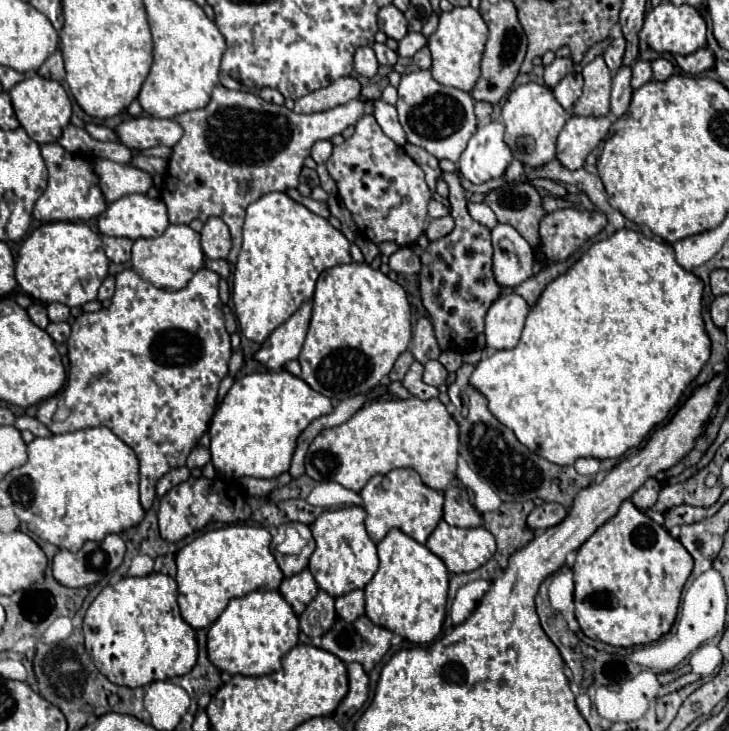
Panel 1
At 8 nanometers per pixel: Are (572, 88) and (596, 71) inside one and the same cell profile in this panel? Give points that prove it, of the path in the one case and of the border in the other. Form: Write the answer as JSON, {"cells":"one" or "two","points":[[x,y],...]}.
{"cells":"two","points":[[570,113],[572,112],[572,109],[574,108],[576,101],[578,101],[578,99],[582,96],[583,93],[583,77],[581,73]]}

